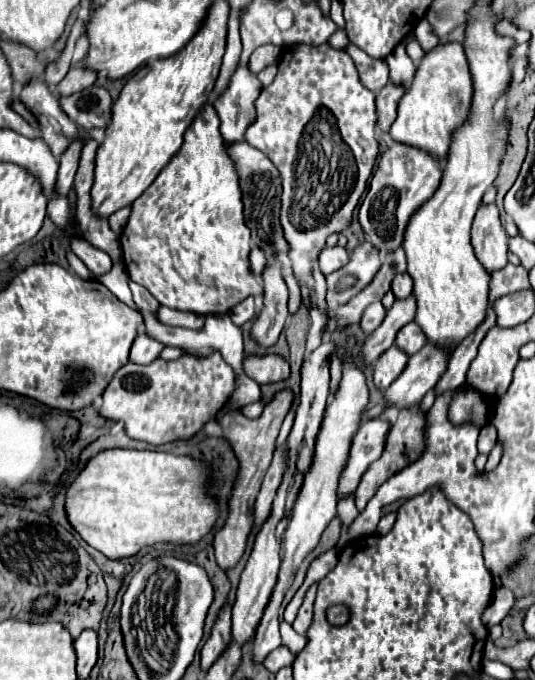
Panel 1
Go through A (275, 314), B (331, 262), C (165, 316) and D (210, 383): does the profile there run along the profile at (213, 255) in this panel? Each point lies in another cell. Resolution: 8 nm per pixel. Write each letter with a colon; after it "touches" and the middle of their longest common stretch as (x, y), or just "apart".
A: touches (262, 287)
B: apart
C: touches (183, 310)
D: apart

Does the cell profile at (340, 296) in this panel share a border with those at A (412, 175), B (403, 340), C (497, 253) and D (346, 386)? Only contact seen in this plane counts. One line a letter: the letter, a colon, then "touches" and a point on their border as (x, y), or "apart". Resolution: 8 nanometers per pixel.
A: touches (375, 248)
B: apart
C: apart
D: apart

